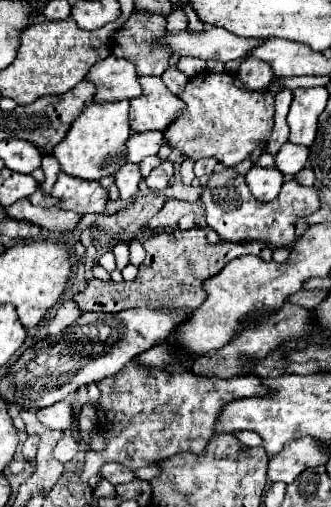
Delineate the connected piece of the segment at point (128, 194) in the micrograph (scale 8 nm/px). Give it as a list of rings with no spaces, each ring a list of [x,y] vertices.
[[[128,162],[126,166],[122,166],[122,170],[118,170],[118,174],[114,178],[116,178],[116,186],[120,190],[120,198],[130,200],[138,194],[138,184],[142,180],[138,164]]]

